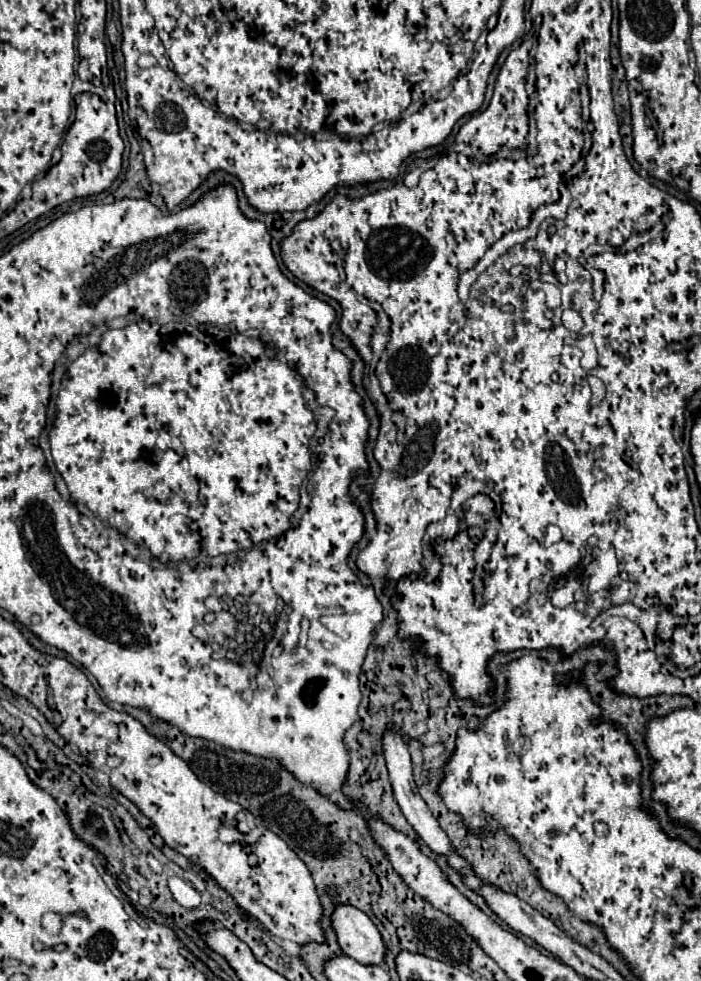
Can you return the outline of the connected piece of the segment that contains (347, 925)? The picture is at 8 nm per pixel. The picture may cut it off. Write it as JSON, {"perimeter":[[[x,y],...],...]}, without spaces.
{"perimeter":[[[339,905],[331,919],[339,945],[347,957],[365,965],[381,965],[385,961],[381,933],[363,911],[351,905]]]}

